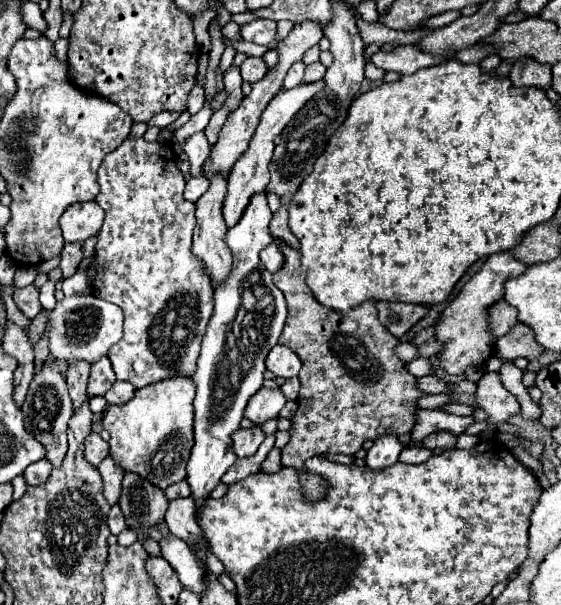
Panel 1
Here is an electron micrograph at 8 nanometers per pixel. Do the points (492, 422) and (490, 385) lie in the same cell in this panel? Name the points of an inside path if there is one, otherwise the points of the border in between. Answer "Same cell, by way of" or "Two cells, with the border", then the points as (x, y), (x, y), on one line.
Same cell, by way of (495, 403)

